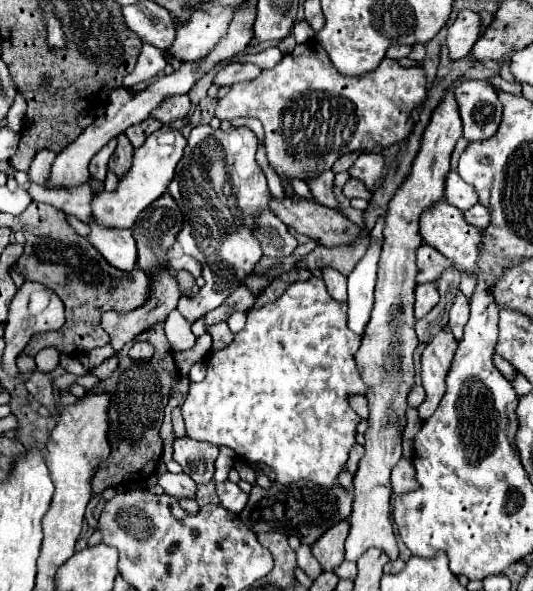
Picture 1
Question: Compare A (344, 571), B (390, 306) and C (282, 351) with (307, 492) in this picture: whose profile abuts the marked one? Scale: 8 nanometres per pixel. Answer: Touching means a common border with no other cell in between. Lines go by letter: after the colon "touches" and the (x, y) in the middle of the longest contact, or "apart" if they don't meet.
A: apart
B: touches (351, 505)
C: touches (306, 480)

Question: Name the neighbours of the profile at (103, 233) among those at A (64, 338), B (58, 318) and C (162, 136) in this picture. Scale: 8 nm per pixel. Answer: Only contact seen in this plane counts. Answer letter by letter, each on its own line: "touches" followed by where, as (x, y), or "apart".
A: touches (105, 258)
B: apart
C: touches (108, 225)

